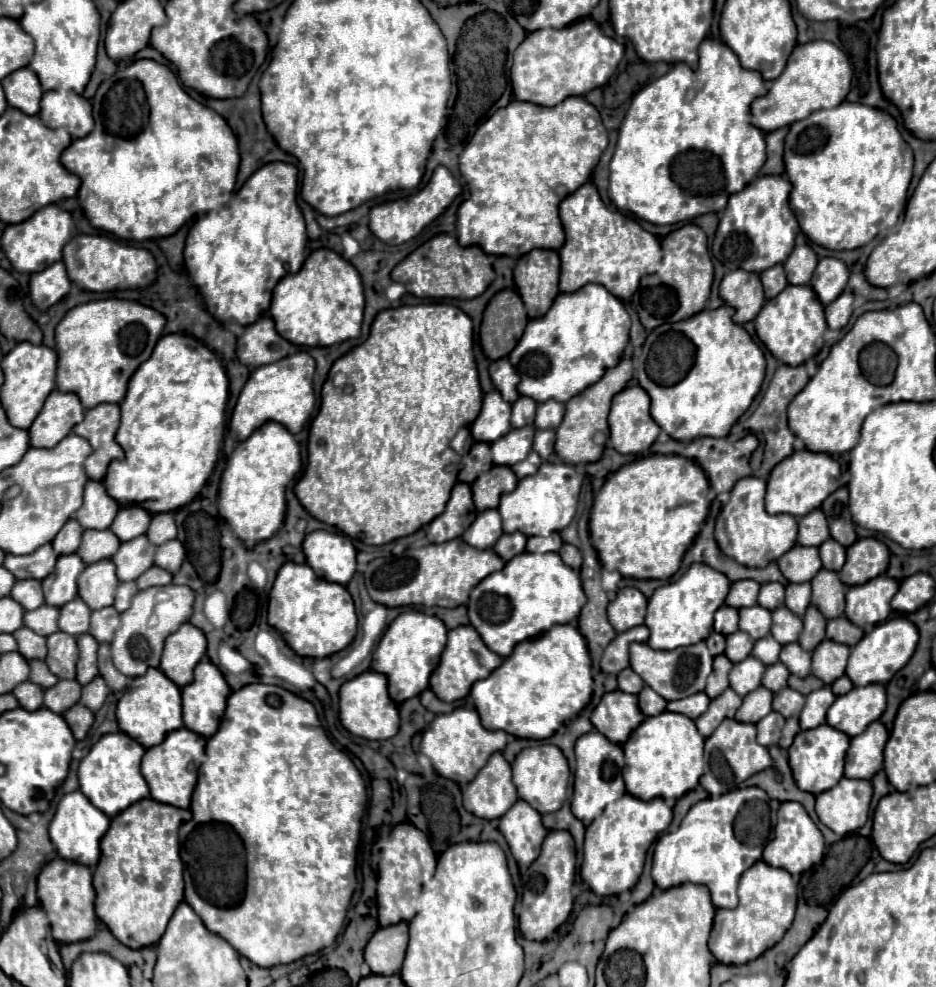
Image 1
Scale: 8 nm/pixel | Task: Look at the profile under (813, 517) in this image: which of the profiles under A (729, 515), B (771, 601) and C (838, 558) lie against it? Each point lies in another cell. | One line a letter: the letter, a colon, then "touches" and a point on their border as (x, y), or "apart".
A: touches (798, 529)
B: apart
C: touches (824, 540)

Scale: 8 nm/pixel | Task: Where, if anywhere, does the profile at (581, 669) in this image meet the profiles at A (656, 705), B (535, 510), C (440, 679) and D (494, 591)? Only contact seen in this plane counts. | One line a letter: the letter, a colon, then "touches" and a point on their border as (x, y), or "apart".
A: apart
B: apart
C: touches (484, 677)
D: touches (538, 635)

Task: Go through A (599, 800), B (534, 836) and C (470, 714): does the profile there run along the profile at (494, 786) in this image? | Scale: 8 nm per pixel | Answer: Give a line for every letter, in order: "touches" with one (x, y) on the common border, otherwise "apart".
A: apart
B: touches (508, 809)
C: touches (482, 766)

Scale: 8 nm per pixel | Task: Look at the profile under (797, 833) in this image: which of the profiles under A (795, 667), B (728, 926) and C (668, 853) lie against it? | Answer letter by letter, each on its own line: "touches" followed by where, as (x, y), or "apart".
A: apart
B: touches (779, 867)
C: touches (772, 831)

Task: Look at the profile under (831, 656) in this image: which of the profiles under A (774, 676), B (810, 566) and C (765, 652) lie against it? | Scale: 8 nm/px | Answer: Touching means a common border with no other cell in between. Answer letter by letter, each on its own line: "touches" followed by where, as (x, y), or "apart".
A: apart
B: apart
C: apart

